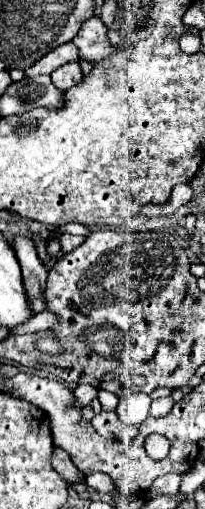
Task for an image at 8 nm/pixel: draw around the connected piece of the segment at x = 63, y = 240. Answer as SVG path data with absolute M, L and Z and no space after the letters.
M51 234L51 238L55 238L55 240L59 240L59 244L61 244L61 252L63 254L69 254L69 252L73 252L77 246L81 246L83 242L85 242L85 236L73 236L73 234Z

